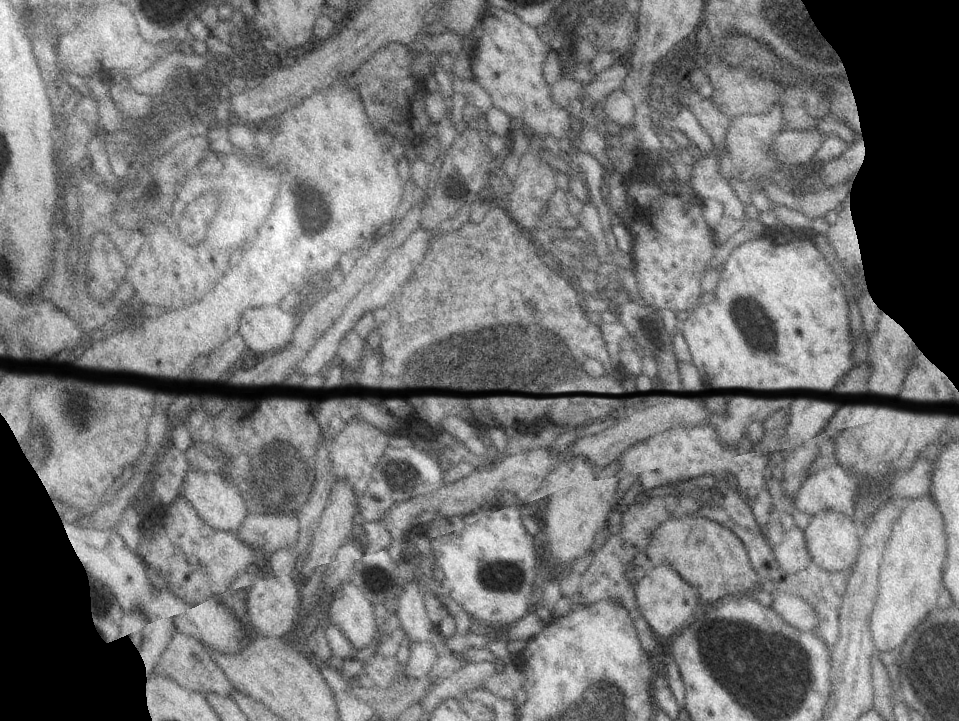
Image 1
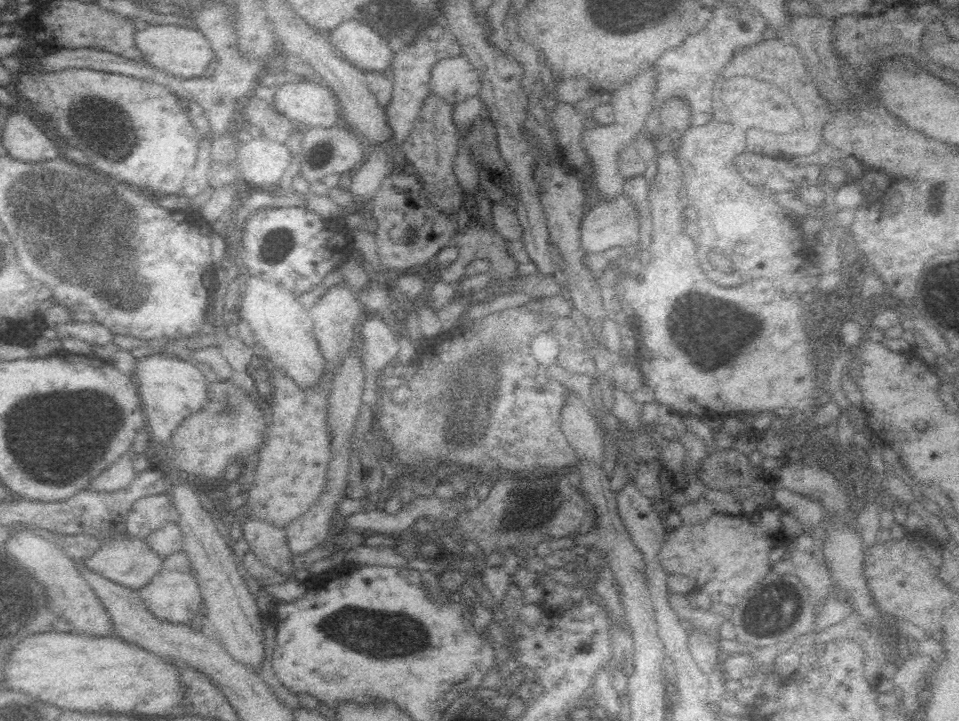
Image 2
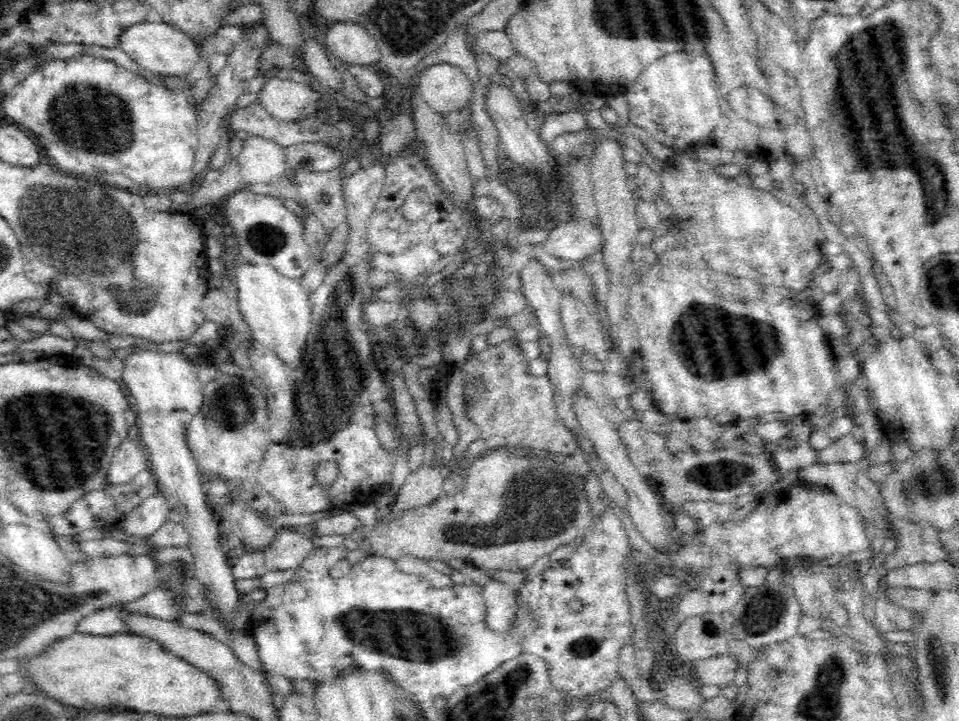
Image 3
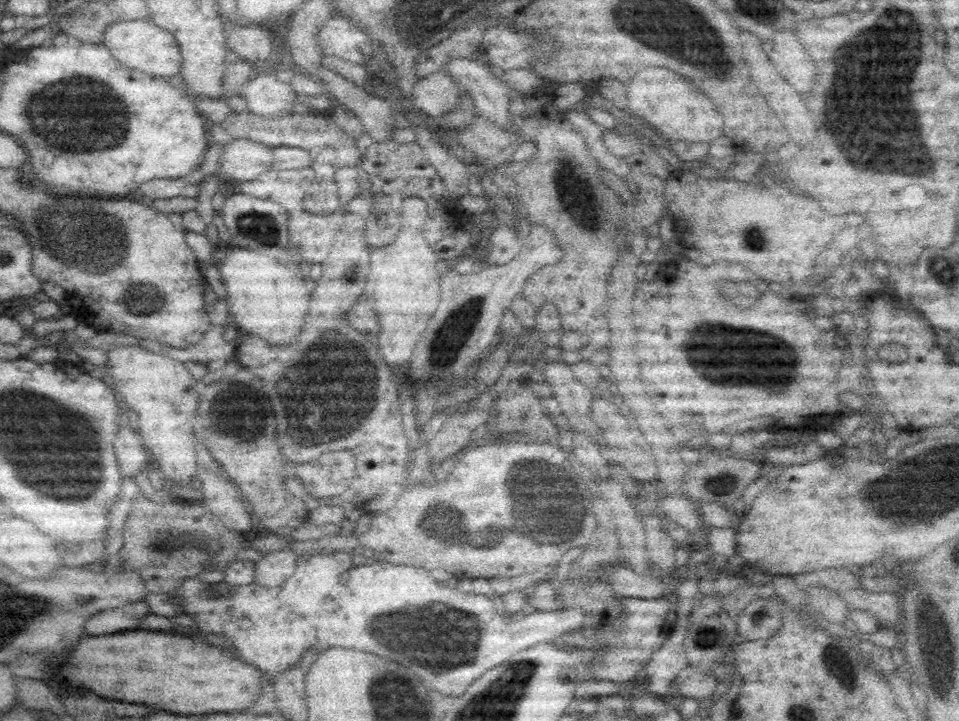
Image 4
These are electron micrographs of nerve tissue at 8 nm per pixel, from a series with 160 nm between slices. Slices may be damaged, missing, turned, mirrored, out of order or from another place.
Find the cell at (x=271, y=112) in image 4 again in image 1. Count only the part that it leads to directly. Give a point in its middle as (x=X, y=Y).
(x=351, y=612)

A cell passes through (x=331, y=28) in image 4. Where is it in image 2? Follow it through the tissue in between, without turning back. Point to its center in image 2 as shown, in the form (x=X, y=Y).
(x=354, y=41)

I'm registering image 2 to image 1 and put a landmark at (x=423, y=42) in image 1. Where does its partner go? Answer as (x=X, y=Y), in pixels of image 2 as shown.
(x=784, y=487)

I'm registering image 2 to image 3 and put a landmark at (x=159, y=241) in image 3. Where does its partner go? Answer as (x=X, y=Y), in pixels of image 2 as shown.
(x=159, y=241)

